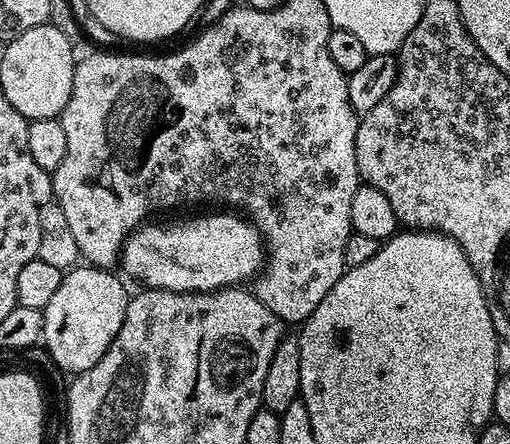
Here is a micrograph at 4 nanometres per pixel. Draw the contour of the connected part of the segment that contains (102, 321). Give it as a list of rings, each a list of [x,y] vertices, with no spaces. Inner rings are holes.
[[[76,266],[64,275],[61,286],[57,286],[49,306],[43,308],[42,347],[47,347],[51,360],[59,368],[70,374],[78,374],[97,366],[97,362],[109,350],[113,338],[117,338],[117,330],[121,330],[121,322],[125,322],[125,310],[129,299],[129,291],[115,277],[114,271],[106,268]]]

